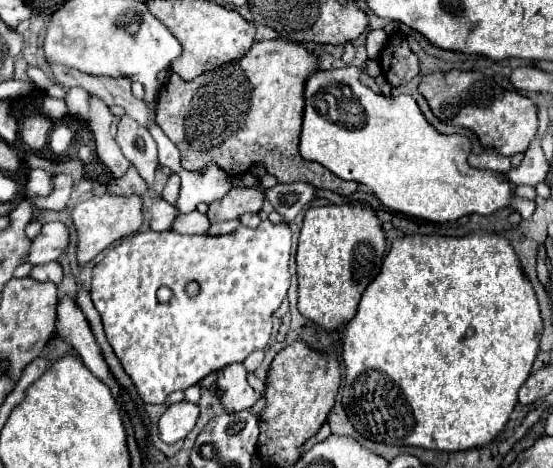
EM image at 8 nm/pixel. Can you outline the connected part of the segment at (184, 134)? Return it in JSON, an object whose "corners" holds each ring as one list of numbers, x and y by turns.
{"corners":[[283,39,255,41,251,51,227,65,199,75,193,81,183,81,177,73,169,77,169,83,161,87,157,99,157,123,163,133,177,145,181,153,181,167,197,171,209,161,217,163,229,177,243,175,255,163,265,163,267,173,277,177,279,183,309,183,315,189,327,189,337,195,351,195,357,191,357,183,343,181,315,161,305,161,297,149,303,107,305,107,305,81,319,69,319,59,303,45]]}

